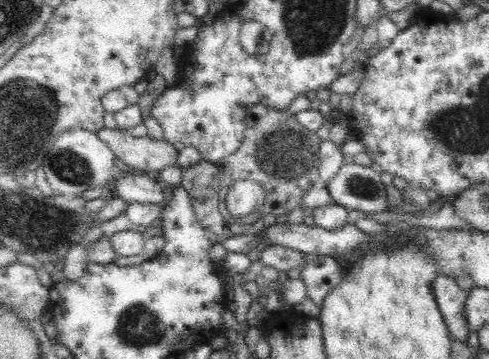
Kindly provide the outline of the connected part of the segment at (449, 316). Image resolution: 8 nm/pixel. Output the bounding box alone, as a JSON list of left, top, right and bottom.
[429,274,470,341]

